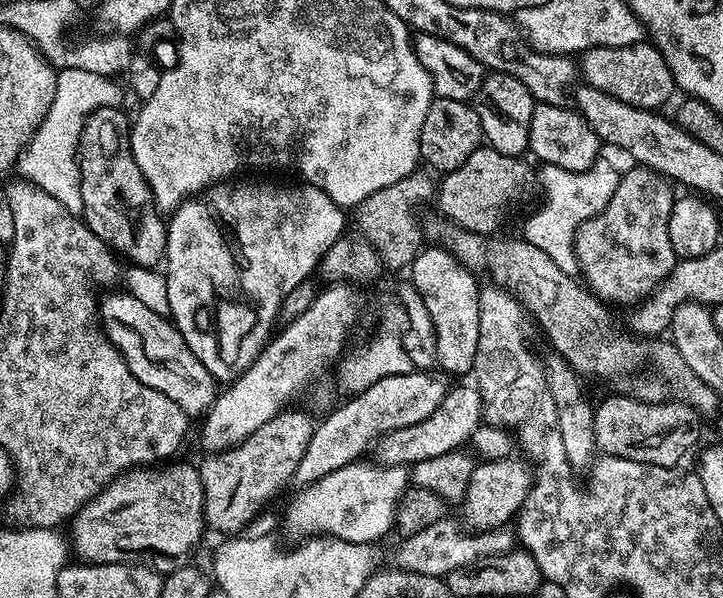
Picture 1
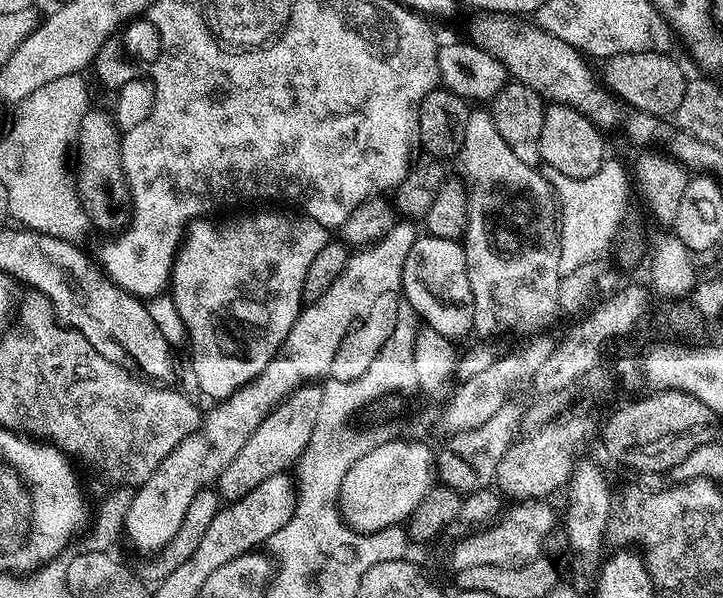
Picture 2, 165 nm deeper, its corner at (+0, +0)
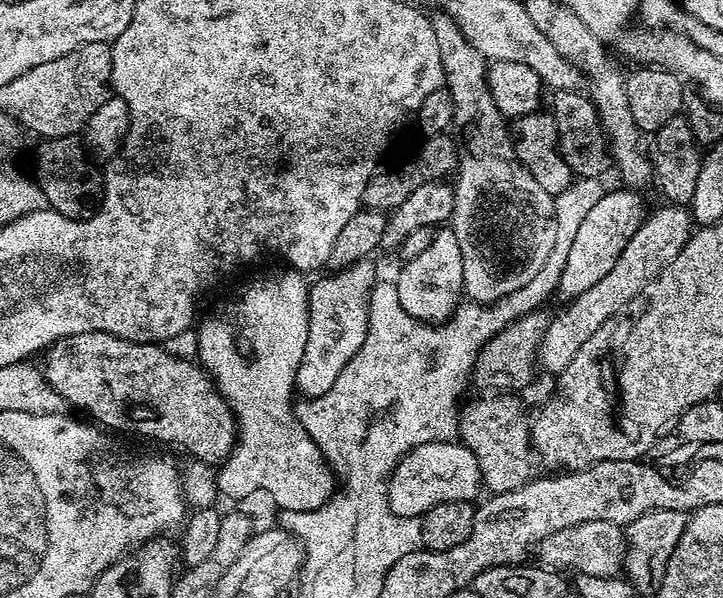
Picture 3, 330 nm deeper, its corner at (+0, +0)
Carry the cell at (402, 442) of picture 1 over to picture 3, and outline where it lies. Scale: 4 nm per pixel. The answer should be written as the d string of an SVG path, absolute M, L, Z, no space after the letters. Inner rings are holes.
M665 203L657 212L650 211L643 217L637 232L618 260L609 271L598 280L590 290L569 301L565 312L560 312L549 319L544 337L540 339L539 363L548 374L559 374L574 362L574 354L582 350L582 342L602 326L614 314L618 314L632 301L669 264L686 246L688 237L694 231L692 213L687 207Z

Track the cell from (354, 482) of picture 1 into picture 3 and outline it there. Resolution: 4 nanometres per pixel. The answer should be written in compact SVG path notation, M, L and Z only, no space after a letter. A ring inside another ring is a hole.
M430 442L407 452L388 478L388 501L399 516L423 517L434 506L455 500L475 501L482 477L478 458L462 442Z

